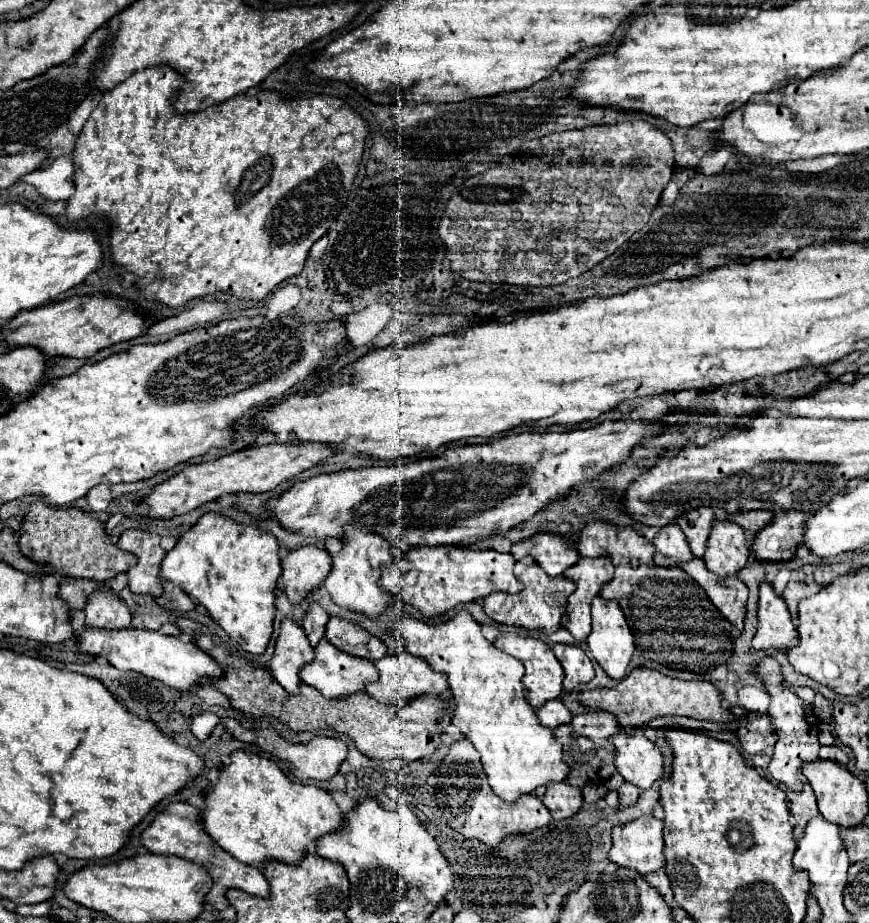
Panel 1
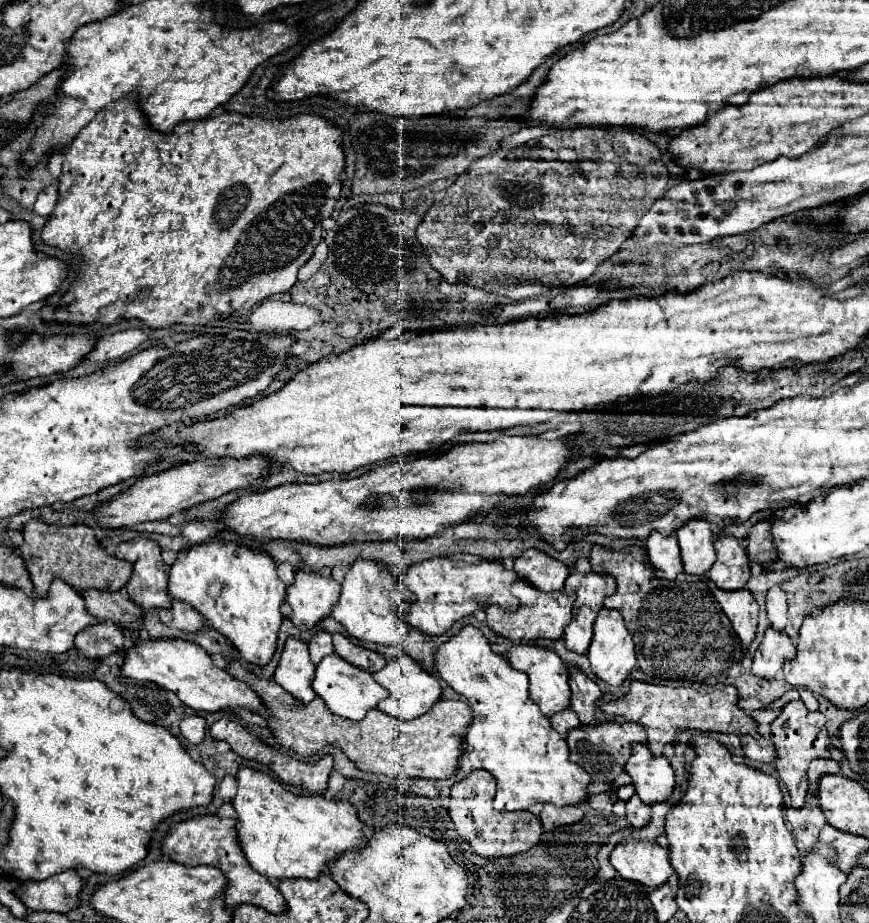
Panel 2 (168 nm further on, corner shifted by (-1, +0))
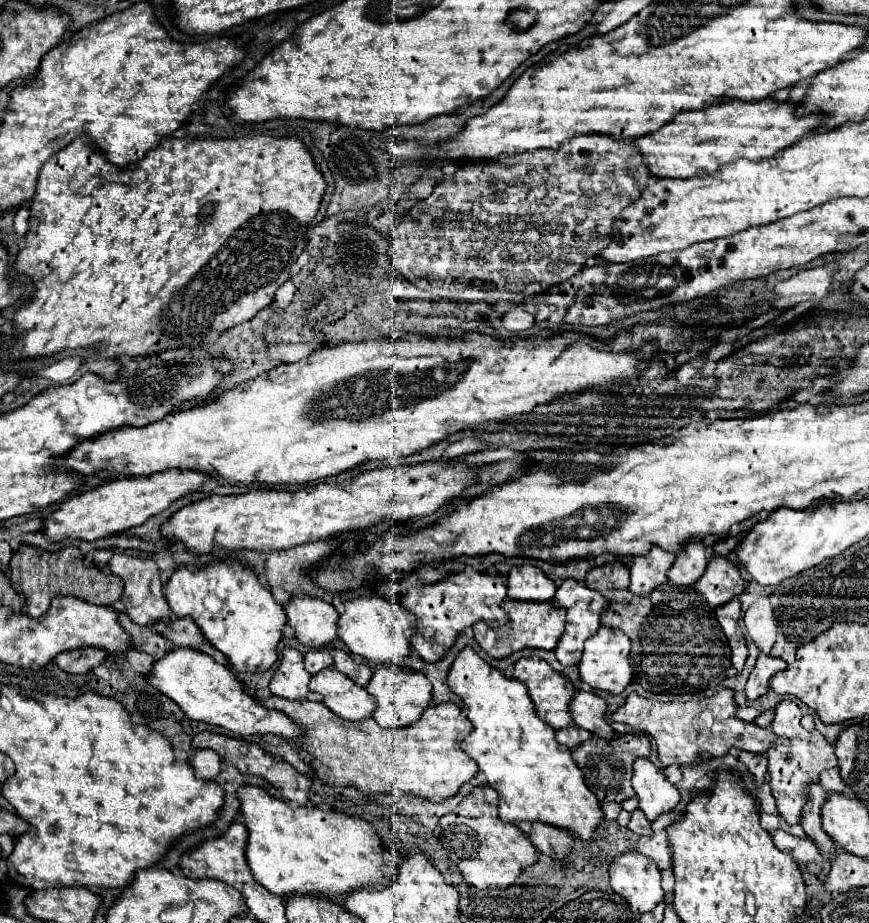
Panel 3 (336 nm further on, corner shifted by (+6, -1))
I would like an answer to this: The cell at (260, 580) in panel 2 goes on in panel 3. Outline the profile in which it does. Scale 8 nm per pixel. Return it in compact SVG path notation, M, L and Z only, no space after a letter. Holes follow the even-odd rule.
M216 559L208 565L198 567L196 571L190 571L188 567L180 565L172 577L168 579L168 583L164 585L164 593L166 593L166 601L172 609L172 613L176 617L192 617L196 621L196 625L200 627L200 631L204 633L204 637L216 647L220 649L226 657L228 663L232 667L236 667L238 671L266 671L270 669L278 655L276 655L276 645L282 639L282 629L286 623L286 613L284 607L280 603L276 603L274 595L270 593L268 587L264 587L256 573L250 571L248 567L240 565L240 563L228 563L226 559Z

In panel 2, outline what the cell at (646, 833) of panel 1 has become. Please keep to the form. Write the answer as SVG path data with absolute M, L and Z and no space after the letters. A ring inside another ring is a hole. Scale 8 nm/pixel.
M615 846L611 864L623 880L639 882L651 890L667 884L673 874L669 854L661 846Z

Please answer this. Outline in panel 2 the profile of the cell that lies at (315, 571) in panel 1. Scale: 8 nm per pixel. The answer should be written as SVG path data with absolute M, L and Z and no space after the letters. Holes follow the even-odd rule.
M295 572L295 584L287 588L287 604L293 610L291 622L301 630L311 630L323 618L331 616L341 586L323 574Z

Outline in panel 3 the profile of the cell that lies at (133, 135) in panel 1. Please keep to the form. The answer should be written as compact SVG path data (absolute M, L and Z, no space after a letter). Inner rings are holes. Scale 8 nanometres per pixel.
M252 135L252 137L234 137L234 139L214 139L214 137L189 137L184 136L182 138L164 137L160 141L160 147L158 149L152 149L146 153L146 157L142 161L138 161L136 165L132 167L124 167L120 169L118 165L112 165L104 155L102 151L94 151L90 149L84 141L76 139L72 141L70 145L66 145L62 151L58 151L56 155L52 155L48 159L48 163L42 167L40 171L40 177L38 177L38 187L36 187L36 195L32 199L32 213L30 213L30 229L24 237L24 243L22 243L22 249L16 257L16 269L18 273L28 273L34 277L36 281L36 287L38 291L34 293L34 299L26 305L26 307L20 307L14 315L14 325L20 327L24 331L24 337L18 339L18 343L10 349L10 357L12 359L22 359L22 357L38 357L38 355L54 355L58 351L64 351L64 349L76 349L76 347L96 347L104 357L122 357L122 355L128 355L128 357L138 357L138 355L144 355L144 353L160 353L172 345L178 345L178 343L186 343L188 339L192 337L198 337L198 335L204 335L206 329L216 329L216 331L226 331L238 323L244 323L248 319L252 319L260 309L268 307L272 301L274 301L274 293L276 289L290 277L290 269L294 267L298 255L304 251L306 243L308 243L308 233L300 233L300 227L308 227L310 221L316 217L318 209L320 209L320 203L322 203L322 197L324 197L324 191L326 191L326 181L324 181L324 175L320 171L320 167L316 165L316 159L314 155L306 149L304 141L300 137L272 137L272 135Z

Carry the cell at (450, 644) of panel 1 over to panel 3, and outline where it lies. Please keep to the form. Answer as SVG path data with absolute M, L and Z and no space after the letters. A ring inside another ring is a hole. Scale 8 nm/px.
M466 645L454 659L448 671L448 685L464 701L468 709L468 719L474 725L472 733L462 741L462 751L474 757L480 771L488 777L488 785L498 793L500 819L508 823L538 819L556 827L570 829L580 839L590 839L598 823L604 819L600 803L596 795L586 787L578 765L570 755L570 749L562 747L554 737L554 729L538 719L528 689L520 681L510 679L502 671L490 667L482 657L478 657L478 653L470 645Z

